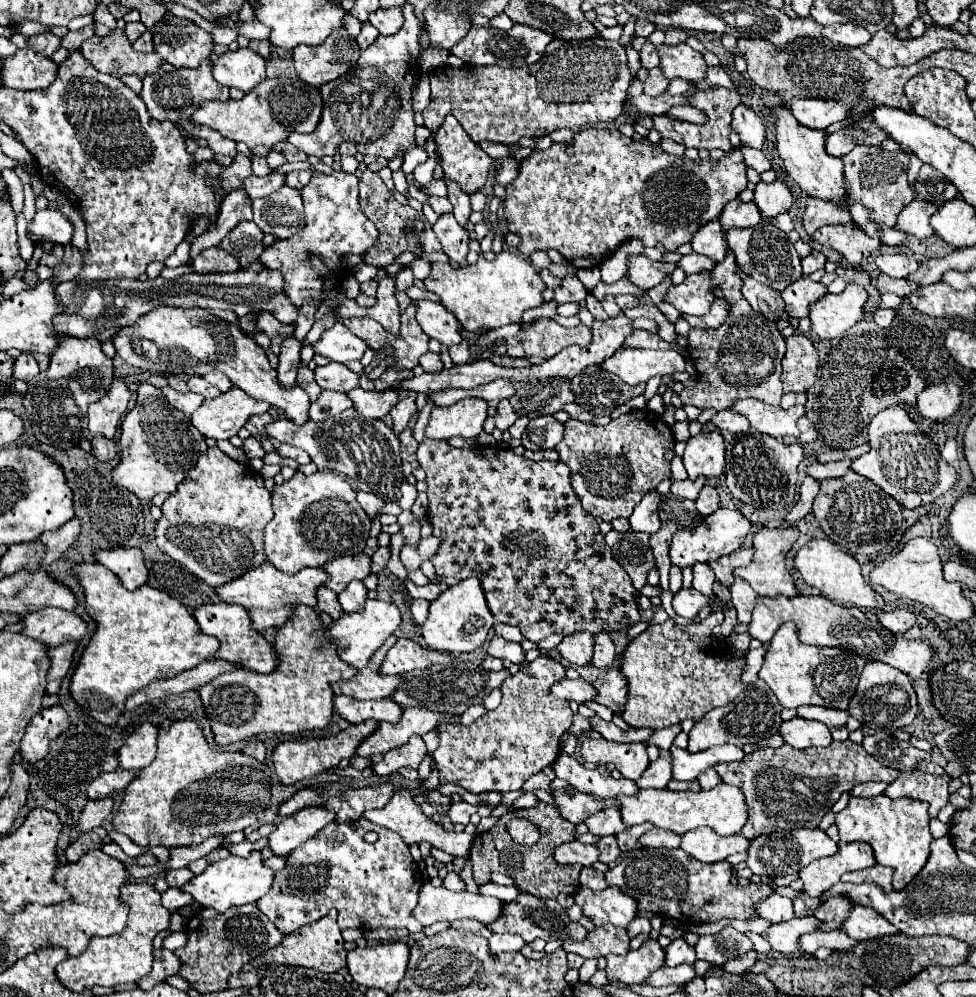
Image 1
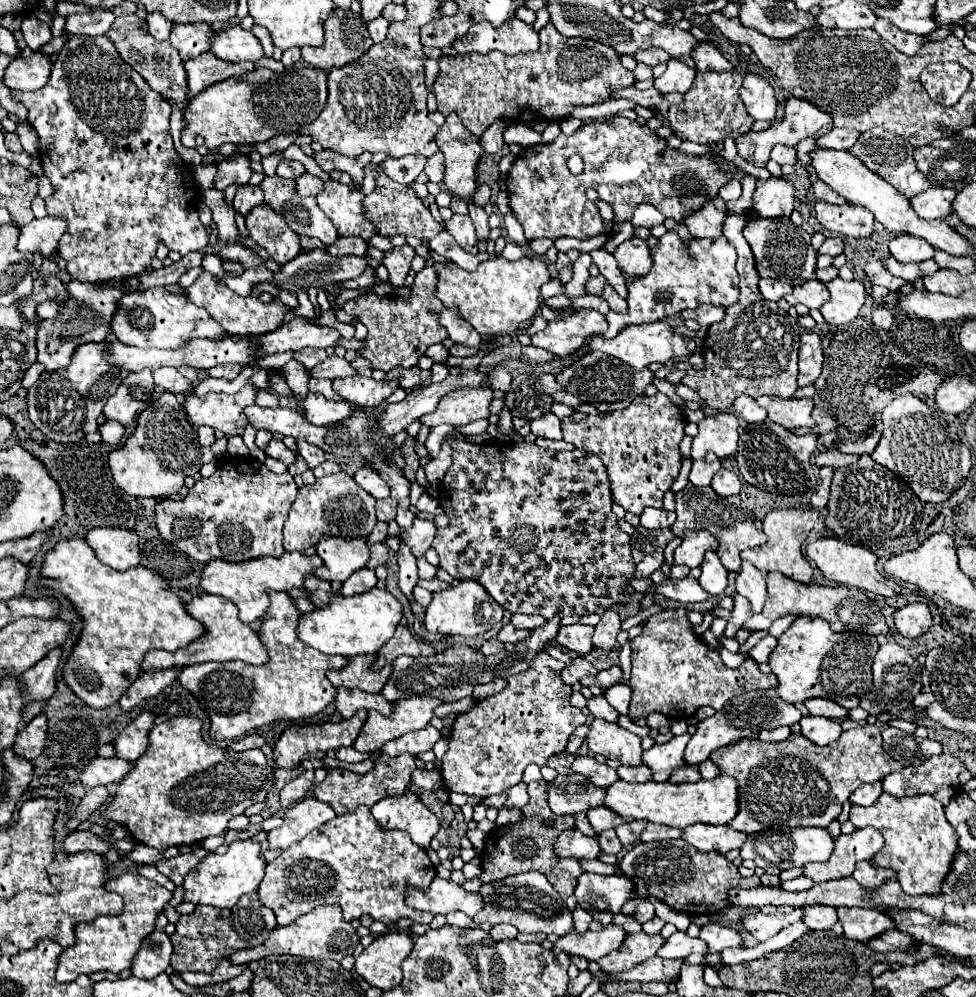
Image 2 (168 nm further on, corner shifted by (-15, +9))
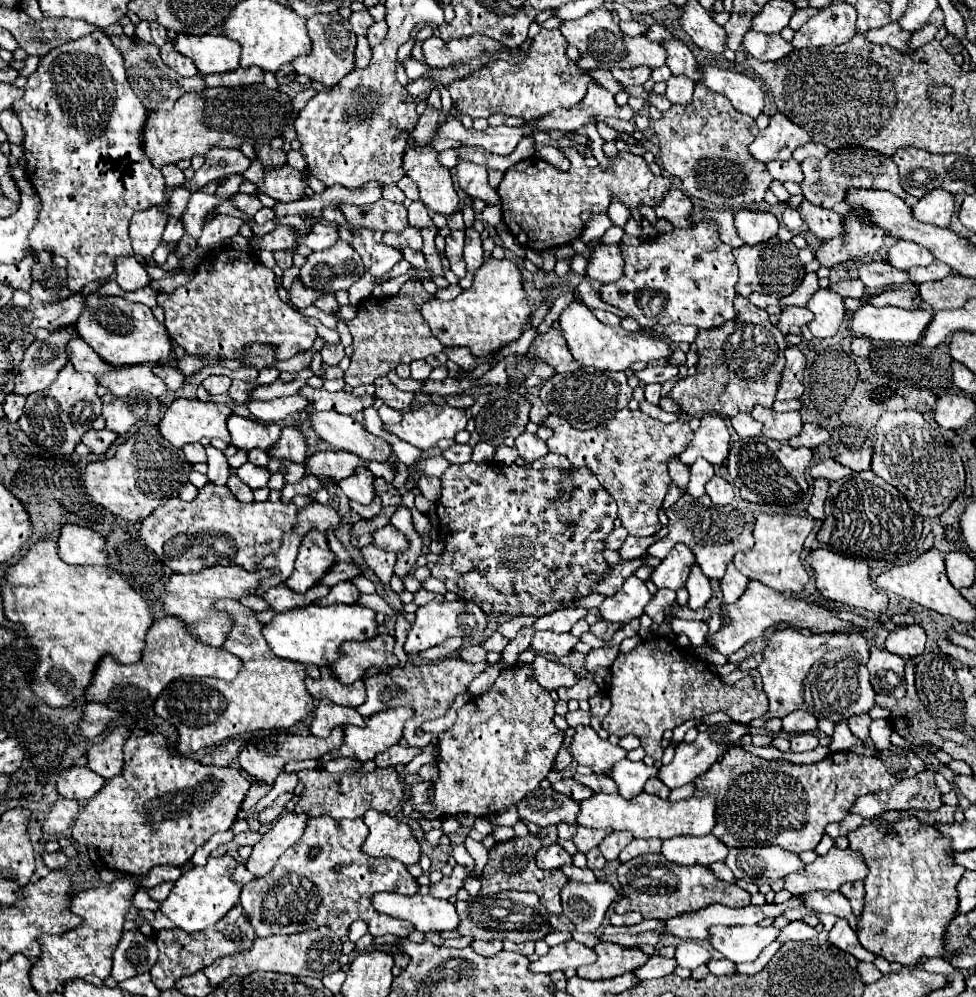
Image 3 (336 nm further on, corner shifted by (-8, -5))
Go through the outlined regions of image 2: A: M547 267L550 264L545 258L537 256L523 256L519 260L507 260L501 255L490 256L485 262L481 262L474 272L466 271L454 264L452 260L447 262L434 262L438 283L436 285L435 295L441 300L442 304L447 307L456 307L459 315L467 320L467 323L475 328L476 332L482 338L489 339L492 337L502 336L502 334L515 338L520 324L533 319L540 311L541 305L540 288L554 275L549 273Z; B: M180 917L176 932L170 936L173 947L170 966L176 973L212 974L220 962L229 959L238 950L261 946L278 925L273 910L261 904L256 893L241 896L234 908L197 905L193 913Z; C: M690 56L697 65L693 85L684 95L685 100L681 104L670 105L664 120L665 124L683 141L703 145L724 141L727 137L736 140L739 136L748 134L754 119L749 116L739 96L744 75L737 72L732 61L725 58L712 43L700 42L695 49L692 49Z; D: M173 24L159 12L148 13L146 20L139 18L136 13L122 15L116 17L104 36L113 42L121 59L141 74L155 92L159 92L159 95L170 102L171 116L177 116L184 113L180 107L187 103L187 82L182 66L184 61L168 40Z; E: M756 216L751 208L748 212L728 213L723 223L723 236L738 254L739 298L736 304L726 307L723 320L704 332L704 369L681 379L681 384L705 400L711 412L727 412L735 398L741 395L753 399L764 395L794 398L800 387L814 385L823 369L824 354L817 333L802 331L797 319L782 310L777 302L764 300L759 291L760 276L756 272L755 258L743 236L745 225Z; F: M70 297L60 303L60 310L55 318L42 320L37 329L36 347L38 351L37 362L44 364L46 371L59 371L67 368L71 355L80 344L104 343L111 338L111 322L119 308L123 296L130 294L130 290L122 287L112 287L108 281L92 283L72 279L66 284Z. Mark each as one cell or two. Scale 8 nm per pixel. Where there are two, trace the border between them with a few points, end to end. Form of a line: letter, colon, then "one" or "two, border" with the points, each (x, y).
A: one
B: one
C: two, border (733, 69), (714, 70), (696, 71)
D: two, border (146, 20), (147, 30), (156, 39), (167, 39)
E: two, border (802, 331), (797, 349), (798, 374), (796, 383), (799, 387)
F: one

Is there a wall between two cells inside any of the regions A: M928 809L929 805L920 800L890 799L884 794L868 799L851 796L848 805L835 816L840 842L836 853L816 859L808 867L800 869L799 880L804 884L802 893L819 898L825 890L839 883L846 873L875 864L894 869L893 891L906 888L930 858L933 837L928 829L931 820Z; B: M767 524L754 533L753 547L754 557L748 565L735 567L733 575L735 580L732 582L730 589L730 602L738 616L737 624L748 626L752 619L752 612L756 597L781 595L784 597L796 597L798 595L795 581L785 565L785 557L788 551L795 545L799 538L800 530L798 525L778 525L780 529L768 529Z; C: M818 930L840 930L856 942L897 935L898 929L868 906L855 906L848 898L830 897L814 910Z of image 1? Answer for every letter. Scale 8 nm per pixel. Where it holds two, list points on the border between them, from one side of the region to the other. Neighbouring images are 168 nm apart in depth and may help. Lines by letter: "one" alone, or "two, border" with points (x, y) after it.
A: two, border (840, 843), (843, 841), (867, 842), (871, 846), (876, 863)
B: two, border (735, 578), (739, 577), (746, 580), (758, 596)
C: two, border (855, 906), (852, 906), (845, 914), (837, 927), (838, 929)

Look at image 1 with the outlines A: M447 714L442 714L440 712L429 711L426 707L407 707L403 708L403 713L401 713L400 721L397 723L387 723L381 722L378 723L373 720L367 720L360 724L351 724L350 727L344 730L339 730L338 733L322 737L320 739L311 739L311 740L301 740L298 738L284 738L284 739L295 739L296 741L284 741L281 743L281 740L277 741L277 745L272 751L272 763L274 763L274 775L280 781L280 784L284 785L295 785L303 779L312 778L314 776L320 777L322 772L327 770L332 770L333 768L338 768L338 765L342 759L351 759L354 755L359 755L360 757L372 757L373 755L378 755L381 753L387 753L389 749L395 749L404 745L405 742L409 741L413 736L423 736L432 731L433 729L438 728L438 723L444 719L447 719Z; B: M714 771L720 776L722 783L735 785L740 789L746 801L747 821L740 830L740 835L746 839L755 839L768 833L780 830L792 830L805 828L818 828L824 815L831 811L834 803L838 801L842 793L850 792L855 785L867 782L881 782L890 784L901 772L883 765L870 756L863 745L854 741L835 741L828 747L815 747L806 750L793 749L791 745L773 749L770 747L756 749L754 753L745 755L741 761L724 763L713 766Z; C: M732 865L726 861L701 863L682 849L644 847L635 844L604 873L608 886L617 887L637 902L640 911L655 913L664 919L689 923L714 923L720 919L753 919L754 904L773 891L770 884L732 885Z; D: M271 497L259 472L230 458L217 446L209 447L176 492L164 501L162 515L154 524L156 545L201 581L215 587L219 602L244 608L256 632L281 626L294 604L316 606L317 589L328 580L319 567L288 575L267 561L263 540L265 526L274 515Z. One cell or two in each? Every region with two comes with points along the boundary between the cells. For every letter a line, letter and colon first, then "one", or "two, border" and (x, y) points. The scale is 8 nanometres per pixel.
A: two, border (378, 723), (371, 733), (357, 746), (354, 751), (355, 754)
B: one
C: one
D: two, border (266, 561), (264, 560), (240, 576), (215, 588)

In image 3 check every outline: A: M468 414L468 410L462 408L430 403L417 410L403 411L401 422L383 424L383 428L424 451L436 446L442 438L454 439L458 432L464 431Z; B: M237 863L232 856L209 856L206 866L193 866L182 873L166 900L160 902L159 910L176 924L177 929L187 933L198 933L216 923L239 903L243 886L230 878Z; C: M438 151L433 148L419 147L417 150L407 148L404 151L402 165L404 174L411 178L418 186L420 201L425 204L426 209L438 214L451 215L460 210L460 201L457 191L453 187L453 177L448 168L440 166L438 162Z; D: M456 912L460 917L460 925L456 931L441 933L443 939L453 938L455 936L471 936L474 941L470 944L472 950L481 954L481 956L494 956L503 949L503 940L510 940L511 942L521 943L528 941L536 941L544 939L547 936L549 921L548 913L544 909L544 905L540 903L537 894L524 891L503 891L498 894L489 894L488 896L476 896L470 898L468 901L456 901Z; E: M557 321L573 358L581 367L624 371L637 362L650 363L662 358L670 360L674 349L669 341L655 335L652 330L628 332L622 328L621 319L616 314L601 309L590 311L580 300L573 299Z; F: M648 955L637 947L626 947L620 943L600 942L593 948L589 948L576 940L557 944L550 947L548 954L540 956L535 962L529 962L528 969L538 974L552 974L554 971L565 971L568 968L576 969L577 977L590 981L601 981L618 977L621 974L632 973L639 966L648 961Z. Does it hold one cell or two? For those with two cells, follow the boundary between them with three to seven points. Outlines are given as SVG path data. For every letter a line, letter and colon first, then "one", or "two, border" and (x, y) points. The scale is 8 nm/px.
A: one
B: one
C: one
D: two, border (474, 940), (500, 939), (502, 941)
E: two, border (593, 311), (603, 323), (620, 325)
F: two, border (593, 948), (596, 959), (592, 963), (579, 965), (574, 968)

